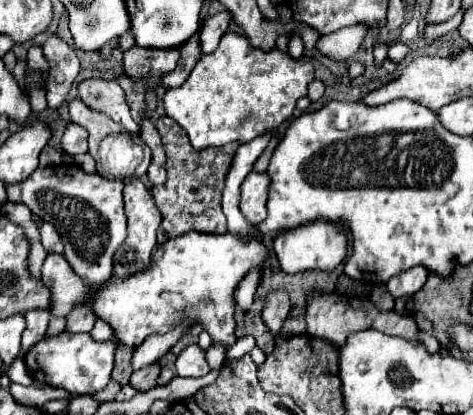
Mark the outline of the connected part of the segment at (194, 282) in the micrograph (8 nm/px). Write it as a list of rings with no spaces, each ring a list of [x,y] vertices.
[[[187,232],[173,240],[167,240],[165,244],[159,244],[153,250],[151,266],[147,270],[143,270],[141,274],[133,274],[127,280],[113,276],[109,280],[109,284],[99,286],[97,294],[93,298],[93,312],[113,326],[115,338],[119,342],[123,342],[125,346],[131,346],[131,348],[139,346],[147,336],[167,334],[167,332],[175,330],[179,324],[183,324],[185,320],[193,320],[193,322],[201,324],[205,328],[205,332],[209,332],[215,346],[223,346],[227,352],[229,346],[233,346],[237,342],[237,336],[235,336],[235,306],[237,306],[235,290],[237,290],[239,282],[251,270],[255,270],[257,266],[263,268],[267,260],[269,260],[269,250],[259,238],[245,240],[243,236],[231,234],[231,232],[225,232],[225,234]]]

